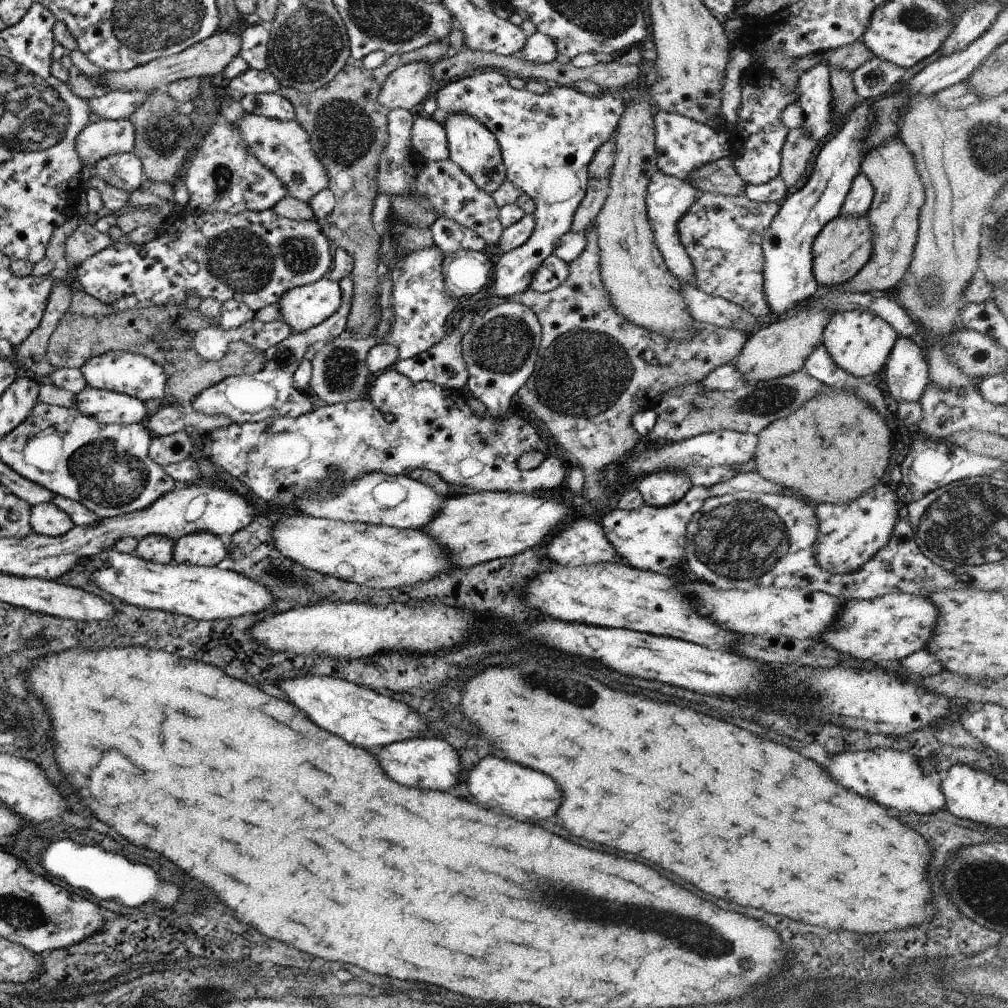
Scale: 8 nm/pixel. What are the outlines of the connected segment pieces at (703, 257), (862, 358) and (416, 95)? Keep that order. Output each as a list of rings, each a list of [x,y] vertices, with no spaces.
[[[704,192],[700,194],[690,210],[678,221],[677,227],[682,246],[693,262],[697,274],[696,285],[701,291],[736,303],[755,317],[771,314],[763,291],[764,277],[761,274],[764,266],[764,254],[761,246],[763,234],[780,207],[776,202],[759,203],[750,200],[746,193],[738,196],[722,196]]]
[[[854,309],[834,312],[824,329],[821,342],[832,360],[849,375],[874,378],[884,370],[890,351],[899,336],[896,329],[878,315]]]
[[[425,60],[404,63],[386,78],[378,102],[389,111],[414,108],[424,101],[435,84],[431,64]]]

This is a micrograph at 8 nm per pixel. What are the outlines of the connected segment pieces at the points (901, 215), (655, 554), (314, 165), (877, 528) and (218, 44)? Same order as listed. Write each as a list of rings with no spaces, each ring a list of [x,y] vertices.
[[[900,138],[887,141],[866,153],[861,172],[874,187],[874,198],[866,216],[873,229],[870,260],[847,283],[833,288],[838,293],[885,293],[897,289],[913,259],[919,214],[925,203],[925,188],[909,148]]]
[[[692,486],[676,504],[651,507],[644,503],[640,508],[631,511],[617,508],[597,519],[617,555],[628,566],[641,571],[664,572],[668,568],[674,568],[684,558],[687,548],[687,524],[692,515],[703,508],[708,497],[710,496],[706,487]]]
[[[246,113],[238,121],[234,121],[233,125],[239,130],[249,152],[285,184],[287,194],[291,197],[309,204],[312,196],[329,188],[329,172],[316,156],[306,129],[296,118],[283,121]]]
[[[882,481],[869,488],[856,500],[843,505],[820,503],[814,505],[819,531],[813,551],[820,568],[833,575],[843,575],[857,571],[868,562],[892,536],[895,524],[903,514],[894,488]]]
[[[236,32],[214,33],[211,37],[200,41],[198,44],[188,47],[180,54],[167,57],[158,57],[146,64],[137,66],[129,71],[104,71],[98,81],[87,81],[82,77],[81,81],[88,82],[90,87],[100,85],[103,90],[110,91],[142,91],[145,93],[164,89],[174,81],[184,79],[214,76],[220,78],[223,70],[239,56],[241,51],[241,38]]]

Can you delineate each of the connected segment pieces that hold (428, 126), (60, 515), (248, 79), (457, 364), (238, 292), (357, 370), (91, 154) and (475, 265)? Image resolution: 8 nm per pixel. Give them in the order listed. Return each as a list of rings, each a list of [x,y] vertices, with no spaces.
[[[416,117],[411,128],[411,146],[416,154],[428,161],[449,158],[448,139],[445,128],[432,117]]]
[[[52,502],[31,507],[30,524],[32,532],[47,537],[66,534],[75,525],[70,516]]]
[[[246,69],[242,74],[229,81],[222,81],[224,85],[230,85],[232,90],[237,90],[242,96],[258,93],[276,93],[281,87],[278,79],[270,71]]]
[[[466,312],[460,324],[451,327],[448,334],[438,344],[428,350],[421,352],[418,356],[409,359],[399,359],[396,370],[407,376],[413,383],[430,381],[449,389],[464,389],[469,377],[467,364],[463,357],[462,337],[472,326],[472,312]]]
[[[272,209],[265,211],[244,211],[235,215],[218,211],[204,214],[189,212],[187,214],[180,214],[180,216],[176,216],[176,218],[180,218],[178,232],[176,232],[176,234],[168,234],[160,228],[158,236],[156,236],[153,241],[143,245],[128,243],[121,238],[110,248],[104,249],[102,252],[96,253],[94,256],[88,257],[82,264],[76,266],[76,269],[72,271],[76,288],[93,296],[96,300],[102,301],[102,304],[107,304],[114,310],[114,312],[118,313],[132,309],[161,307],[166,303],[180,303],[185,300],[185,296],[188,293],[196,293],[201,300],[208,297],[216,298],[222,303],[225,303],[230,299],[236,299],[241,303],[247,304],[248,307],[256,312],[264,307],[277,304],[281,296],[293,288],[319,281],[322,277],[328,274],[330,264],[332,264],[332,254],[330,254],[328,237],[321,231],[321,226],[316,222],[315,218],[299,221],[290,220],[289,218],[277,215]]]
[[[343,335],[314,345],[316,354],[312,360],[312,377],[309,392],[318,403],[335,405],[352,401],[368,400],[369,388],[375,376],[366,364],[369,350],[374,347],[372,337],[354,339]]]
[[[104,119],[88,123],[76,137],[75,143],[83,166],[88,164],[94,168],[101,158],[118,153],[132,153],[135,128],[130,119]]]
[[[456,251],[443,258],[443,290],[452,298],[462,298],[491,286],[493,256],[487,251]]]

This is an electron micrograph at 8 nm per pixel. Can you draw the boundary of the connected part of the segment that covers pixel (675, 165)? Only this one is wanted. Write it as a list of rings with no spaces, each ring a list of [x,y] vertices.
[[[658,111],[653,116],[655,124],[655,147],[657,166],[664,174],[686,180],[691,184],[689,174],[697,168],[718,159],[731,156],[726,132],[718,133],[708,125],[700,124],[688,117]]]

